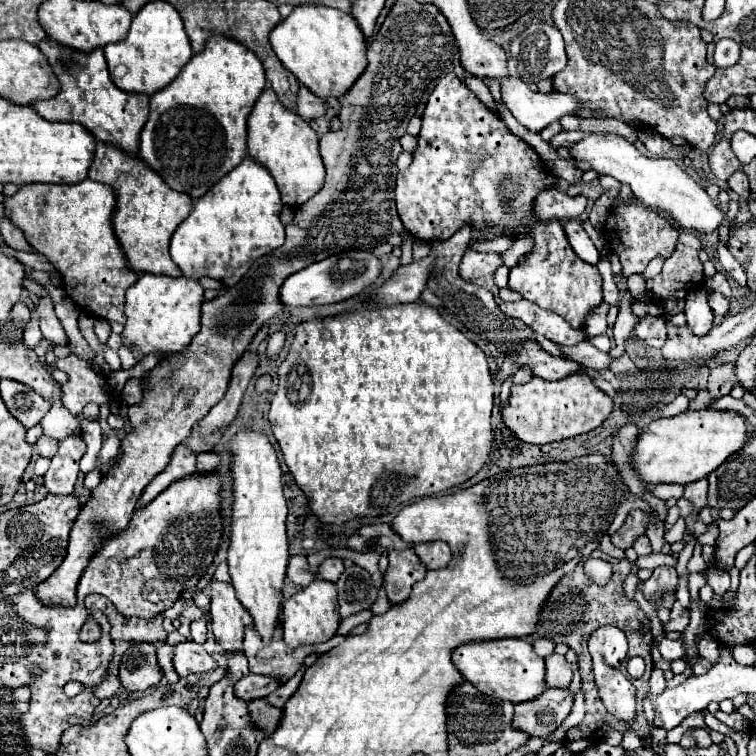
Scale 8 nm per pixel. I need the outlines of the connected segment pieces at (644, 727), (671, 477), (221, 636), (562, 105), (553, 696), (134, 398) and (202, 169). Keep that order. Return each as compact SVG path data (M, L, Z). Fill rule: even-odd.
M639 707L637 723L633 723L633 731L635 731L639 737L647 737L647 735L651 735L651 731L653 731L653 725L649 725L647 717L643 715L643 707Z
M685 411L669 419L657 419L649 423L635 445L633 469L647 483L679 483L687 485L707 477L729 455L739 451L749 439L749 427L745 417L733 411Z
M211 581L211 629L213 639L221 645L223 653L241 651L245 627L253 627L251 615L237 601L235 591L227 583Z
M505 77L501 81L501 99L513 113L513 117L529 131L539 133L549 123L559 121L563 115L575 115L579 101L573 95L563 93L533 93L523 81Z
M547 689L541 697L515 705L513 725L533 737L551 735L571 713L573 693L565 689Z
M129 379L125 383L125 389L123 389L123 397L127 401L127 405L137 405L141 401L141 385L137 383L139 379Z
M213 35L205 51L193 55L177 79L163 91L151 95L151 113L141 131L139 157L175 191L187 193L193 201L203 197L217 181L247 157L247 117L267 87L261 61L241 43L223 35Z

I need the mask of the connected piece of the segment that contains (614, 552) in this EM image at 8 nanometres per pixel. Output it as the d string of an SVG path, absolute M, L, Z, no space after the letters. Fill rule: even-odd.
M605 534L600 541L600 550L613 558L624 558L625 553L623 550L616 548L611 542L608 534Z

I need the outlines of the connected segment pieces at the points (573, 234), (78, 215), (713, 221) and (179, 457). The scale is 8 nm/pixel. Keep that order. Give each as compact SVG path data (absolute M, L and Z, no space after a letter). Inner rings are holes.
M565 221L563 223L565 235L569 239L569 245L573 247L573 251L577 253L577 257L581 257L585 263L597 265L599 261L599 251L595 249L593 241L589 239L589 235L585 233L585 229L581 227L579 221Z
M85 179L75 185L23 185L13 197L5 197L5 217L23 231L27 243L45 255L53 267L61 273L63 289L67 297L81 307L91 317L125 323L125 291L137 283L137 273L133 273L127 267L127 259L123 249L119 247L113 225L111 225L111 213L115 209L115 193L97 181Z
M587 135L571 149L571 157L575 157L575 161L589 161L599 175L611 175L621 183L629 183L633 195L643 205L655 207L659 211L663 209L685 229L713 233L719 229L719 223L725 221L725 215L719 211L717 201L713 201L699 183L695 183L681 167L677 167L675 161L665 157L645 157L619 135Z
M179 443L179 447L175 447L175 451L173 451L173 459L169 461L169 467L165 467L165 471L161 471L161 475L153 477L153 481L145 487L145 491L139 499L139 507L149 505L163 489L167 489L177 479L185 479L185 477L193 475L195 465L197 465L195 457L197 457L197 453L193 449L189 449L185 443Z

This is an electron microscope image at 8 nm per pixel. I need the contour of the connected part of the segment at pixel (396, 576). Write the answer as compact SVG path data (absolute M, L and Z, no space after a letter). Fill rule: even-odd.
M413 549L389 551L389 569L383 575L383 587L391 603L401 603L409 597L413 583L425 577L427 569L419 563Z

